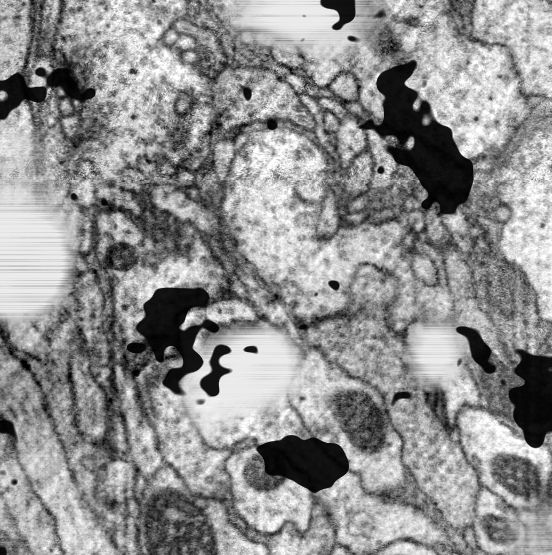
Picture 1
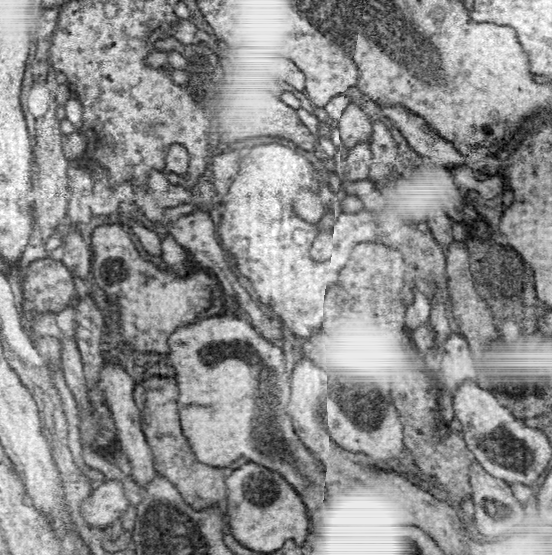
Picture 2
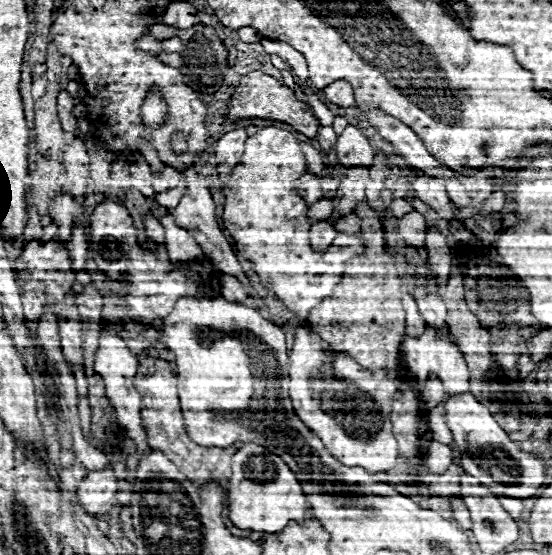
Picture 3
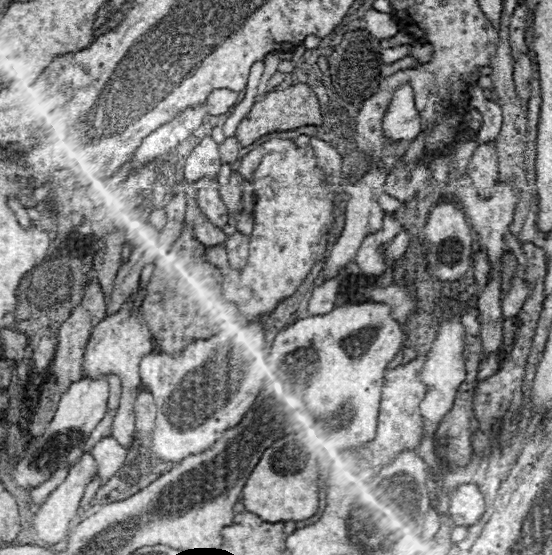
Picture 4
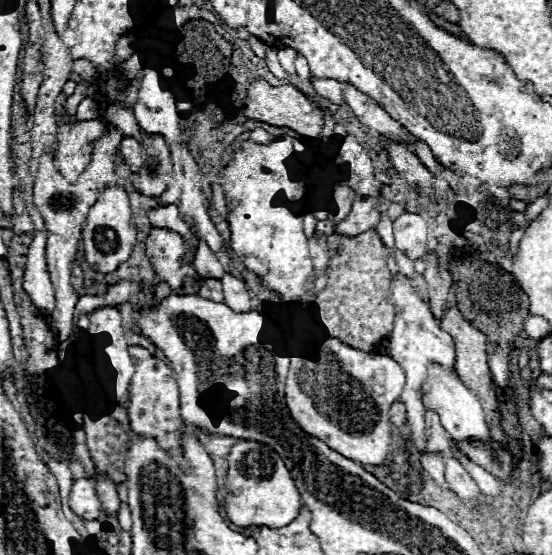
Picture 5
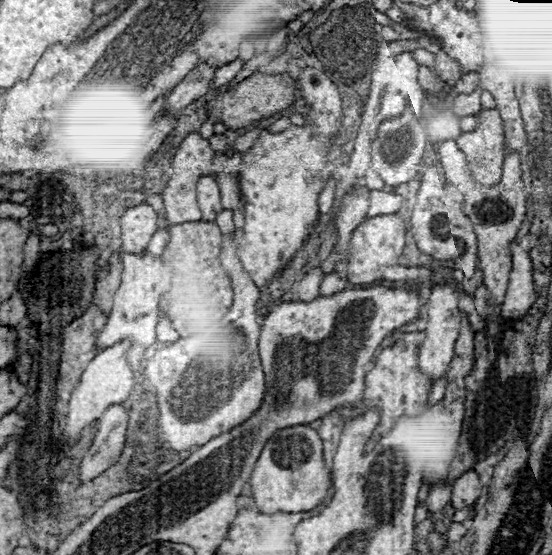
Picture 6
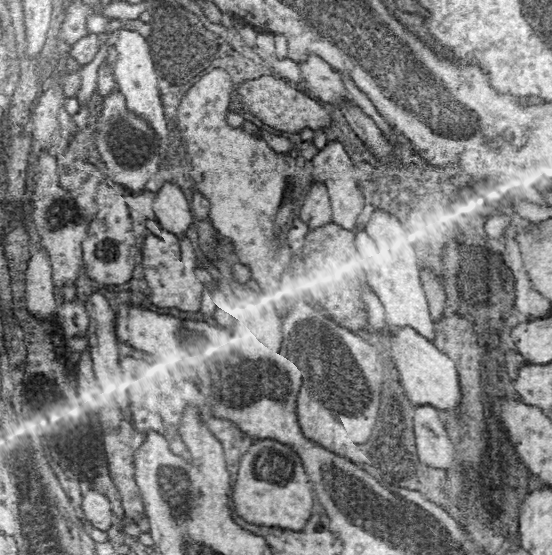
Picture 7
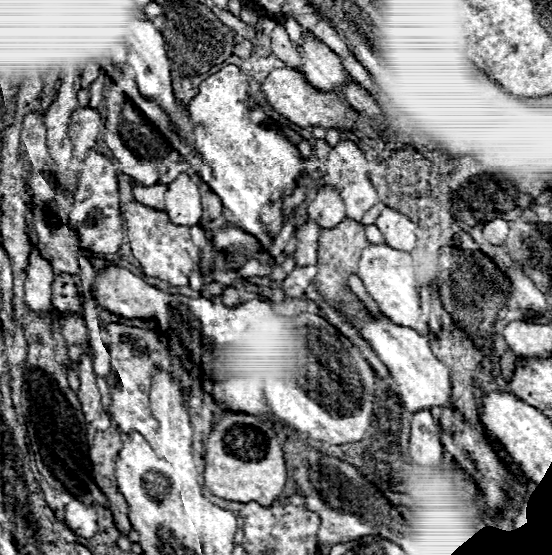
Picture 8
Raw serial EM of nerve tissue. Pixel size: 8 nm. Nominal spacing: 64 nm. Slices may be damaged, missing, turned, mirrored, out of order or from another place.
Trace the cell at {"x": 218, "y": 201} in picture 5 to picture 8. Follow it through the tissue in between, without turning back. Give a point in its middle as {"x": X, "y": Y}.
{"x": 215, "y": 204}

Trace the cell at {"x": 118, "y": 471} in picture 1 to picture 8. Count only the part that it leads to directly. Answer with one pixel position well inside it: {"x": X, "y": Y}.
{"x": 81, "y": 519}

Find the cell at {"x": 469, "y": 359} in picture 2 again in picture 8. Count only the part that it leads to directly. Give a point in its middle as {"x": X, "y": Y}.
{"x": 389, "y": 275}

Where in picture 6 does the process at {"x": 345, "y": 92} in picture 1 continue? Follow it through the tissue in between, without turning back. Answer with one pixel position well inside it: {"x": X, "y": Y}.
{"x": 224, "y": 75}

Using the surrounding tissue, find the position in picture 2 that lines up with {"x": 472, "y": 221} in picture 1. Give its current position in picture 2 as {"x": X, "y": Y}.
{"x": 474, "y": 203}

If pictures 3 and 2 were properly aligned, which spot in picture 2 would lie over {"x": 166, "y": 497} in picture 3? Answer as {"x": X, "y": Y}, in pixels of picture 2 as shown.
{"x": 164, "y": 515}

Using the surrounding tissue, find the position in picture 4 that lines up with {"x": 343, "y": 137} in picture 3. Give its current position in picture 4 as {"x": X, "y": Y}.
{"x": 214, "y": 144}

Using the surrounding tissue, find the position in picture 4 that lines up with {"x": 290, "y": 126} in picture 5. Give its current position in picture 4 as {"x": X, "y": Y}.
{"x": 267, "y": 133}

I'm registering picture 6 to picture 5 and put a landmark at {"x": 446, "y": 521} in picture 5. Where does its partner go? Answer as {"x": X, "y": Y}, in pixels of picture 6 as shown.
{"x": 100, "y": 510}

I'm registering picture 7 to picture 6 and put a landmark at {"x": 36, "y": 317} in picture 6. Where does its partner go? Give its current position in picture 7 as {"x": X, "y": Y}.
{"x": 506, "y": 313}

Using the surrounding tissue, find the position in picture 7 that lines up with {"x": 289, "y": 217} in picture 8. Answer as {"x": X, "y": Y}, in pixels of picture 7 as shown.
{"x": 275, "y": 223}

